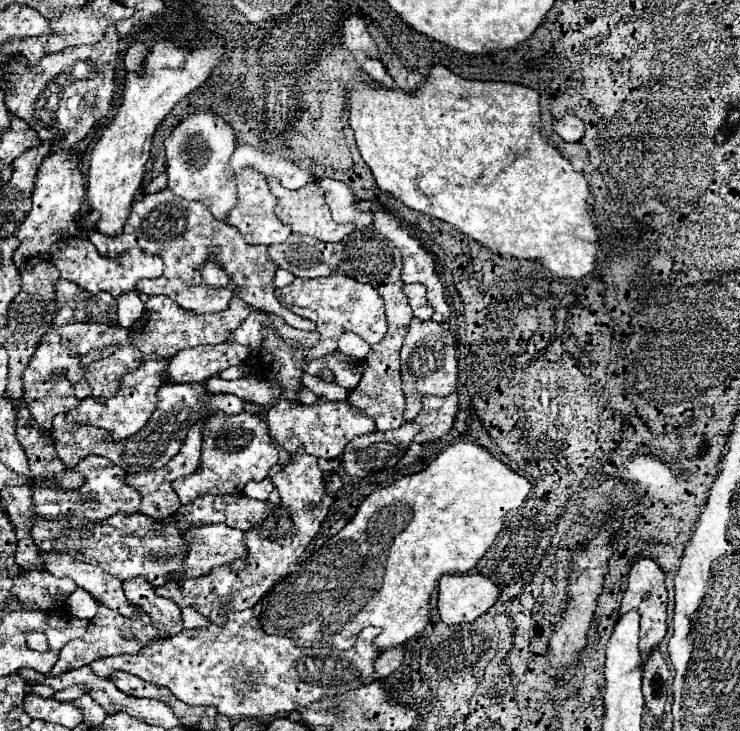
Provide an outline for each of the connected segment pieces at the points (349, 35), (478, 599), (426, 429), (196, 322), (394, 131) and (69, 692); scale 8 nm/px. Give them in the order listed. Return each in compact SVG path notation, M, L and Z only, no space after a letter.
M350 16L346 22L344 22L344 46L352 52L352 54L360 54L366 56L366 58L374 58L378 60L378 48L376 48L376 42L372 40L372 36L368 34L366 30L366 24L364 20L356 18L356 16Z
M482 574L444 576L438 586L438 612L444 624L460 626L482 616L496 600L500 588Z
M424 396L422 410L412 420L420 424L420 432L414 436L414 444L426 444L432 440L442 438L446 432L450 432L454 420L458 414L458 396Z
M238 294L232 296L226 310L212 312L212 314L188 312L188 310L176 306L176 302L168 300L166 296L152 296L146 302L142 318L130 328L130 338L128 340L130 340L132 346L136 346L142 352L140 362L168 360L184 348L194 348L194 346L202 346L202 344L212 344L214 346L214 344L224 342L228 332L238 328L244 322L244 318L248 316L250 310L252 308L248 304L244 304L244 300L238 298Z
M436 64L426 82L418 86L416 92L406 94L404 90L396 88L396 90L388 90L382 86L368 86L368 84L358 84L352 88L350 92L350 126L354 130L356 136L356 144L358 150L364 158L364 162L370 166L378 188L390 196L394 196L396 200L404 202L406 206L420 210L428 216L440 218L442 222L448 222L452 226L456 226L458 230L462 230L466 236L470 236L472 240L480 242L482 246L498 252L500 256L510 256L514 260L534 260L538 264L542 264L546 270L554 272L558 278L568 278L568 280L582 280L584 276L588 276L590 272L594 272L596 268L596 254L604 242L602 230L594 224L594 208L590 206L588 198L590 198L590 186L586 184L586 178L582 176L582 172L576 172L572 168L572 164L560 156L560 152L548 144L546 138L542 138L540 134L540 106L538 106L538 92L520 84L512 84L512 82L480 82L480 80L466 80L456 76L452 70L448 70L442 64Z
M72 686L72 688L66 688L66 690L60 690L60 692L56 692L54 694L54 700L64 700L64 702L70 702L70 700L76 700L76 698L80 698L84 694L84 690L82 688L76 688L76 686Z

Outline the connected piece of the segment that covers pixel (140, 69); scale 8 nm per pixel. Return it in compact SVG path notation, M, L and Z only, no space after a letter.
M136 42L132 44L128 50L126 50L126 56L124 56L124 64L126 64L126 70L128 72L136 72L136 74L144 74L144 60L148 58L148 48L142 44L142 42Z

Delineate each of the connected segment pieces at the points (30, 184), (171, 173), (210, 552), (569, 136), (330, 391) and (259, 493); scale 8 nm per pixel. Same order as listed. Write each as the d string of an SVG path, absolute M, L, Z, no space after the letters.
M42 142L38 148L26 150L22 156L18 156L12 162L10 186L14 188L14 192L18 192L18 198L28 198L32 194L38 168L48 152L50 152L50 144Z
M194 110L174 128L174 132L166 138L164 146L166 146L166 158L168 158L168 170L166 170L168 188L176 196L184 196L186 200L200 200L204 206L208 206L208 210L212 212L212 216L216 220L226 220L228 212L236 206L236 180L234 180L234 176L230 172L230 164L228 164L230 156L236 148L234 130L214 112Z
M204 524L200 528L188 528L188 532L184 532L184 544L184 572L172 574L172 580L204 576L216 566L224 566L246 556L242 532L228 528L226 524Z
M566 114L564 118L554 122L554 132L566 142L578 142L584 136L584 124L578 116Z
M304 373L302 376L303 384L315 394L320 394L329 401L344 401L347 399L348 390L338 385L319 380L318 377Z
M272 468L270 476L268 476L268 478L264 478L262 482L250 482L250 484L246 484L246 488L244 488L244 494L246 494L246 496L250 496L250 498L268 500L270 492L274 490L274 484L272 484L272 476L274 476L278 470L280 470L280 468Z

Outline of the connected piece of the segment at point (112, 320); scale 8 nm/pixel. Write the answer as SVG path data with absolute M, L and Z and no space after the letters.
M58 280L56 302L58 312L54 314L54 324L58 326L72 322L116 324L116 300L106 292L88 294L68 280Z

